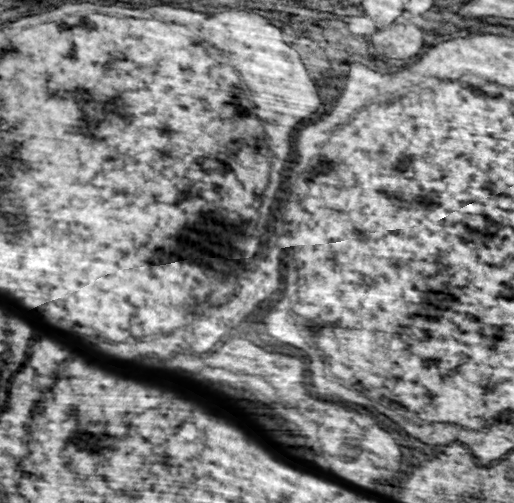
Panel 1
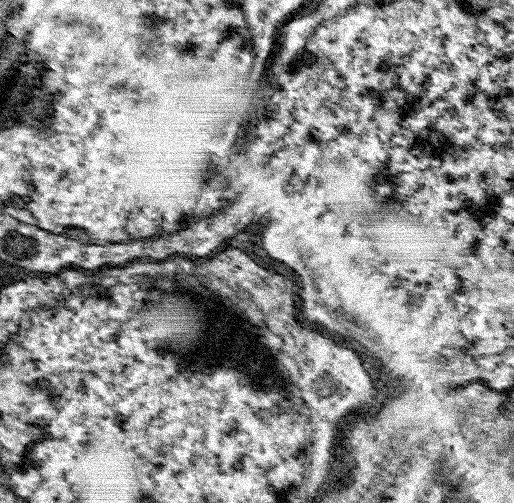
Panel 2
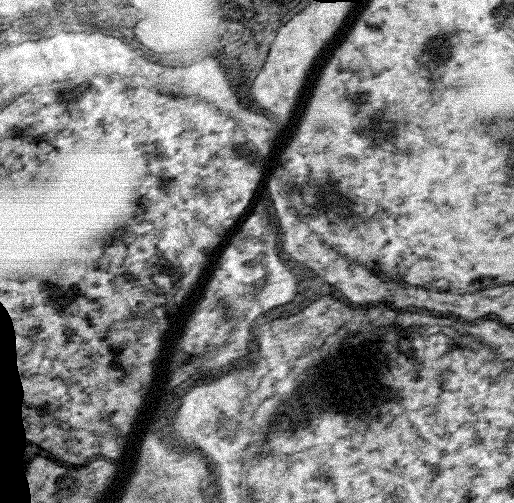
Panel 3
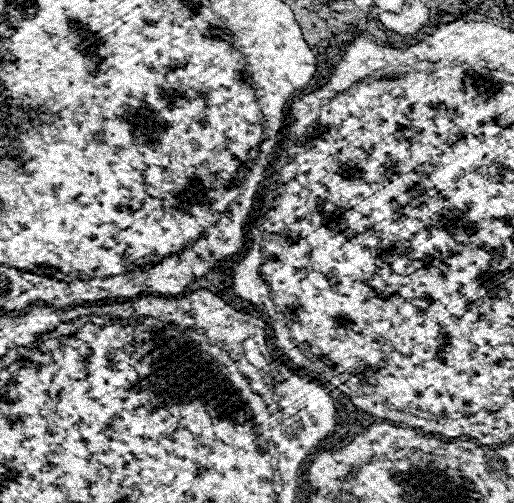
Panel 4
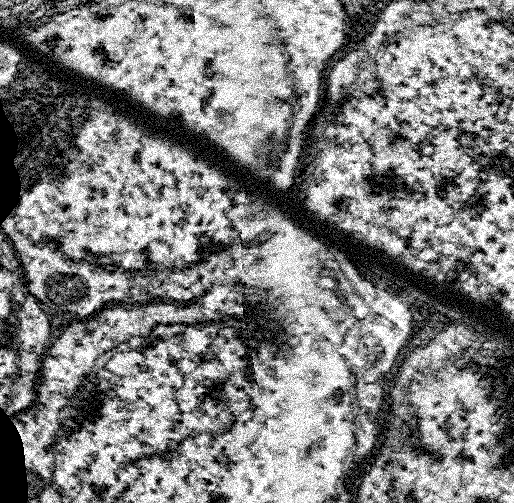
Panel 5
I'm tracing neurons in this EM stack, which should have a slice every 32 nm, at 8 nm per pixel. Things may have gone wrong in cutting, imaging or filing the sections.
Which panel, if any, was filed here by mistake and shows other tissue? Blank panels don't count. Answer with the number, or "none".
none

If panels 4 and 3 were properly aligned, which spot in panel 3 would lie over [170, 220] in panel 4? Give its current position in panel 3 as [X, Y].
[357, 227]

